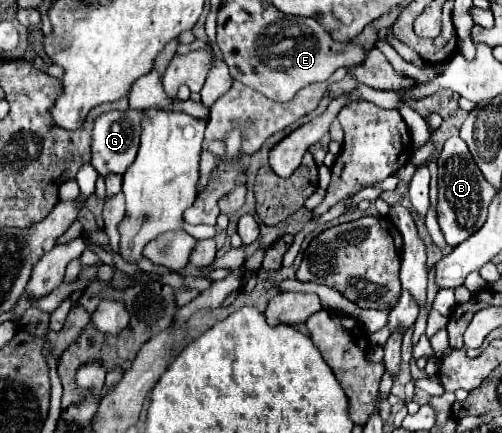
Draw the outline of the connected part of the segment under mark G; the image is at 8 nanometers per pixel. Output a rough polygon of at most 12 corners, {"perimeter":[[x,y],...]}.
{"perimeter":[[141,112],[101,114],[91,166],[125,174],[139,148]]}

